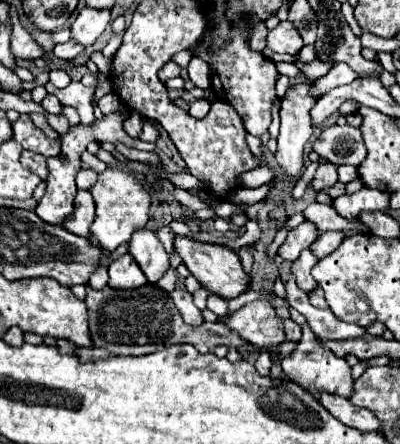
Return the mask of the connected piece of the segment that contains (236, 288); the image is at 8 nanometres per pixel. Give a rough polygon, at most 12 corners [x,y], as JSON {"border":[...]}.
{"border":[[176,237],[188,271],[210,293],[234,299],[250,275],[236,251]]}

